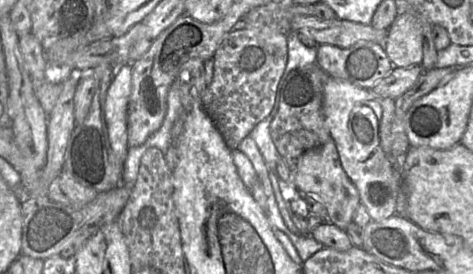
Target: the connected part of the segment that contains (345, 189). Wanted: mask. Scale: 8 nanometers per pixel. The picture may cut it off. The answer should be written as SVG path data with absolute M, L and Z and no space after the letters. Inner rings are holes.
M332 138L322 146L310 149L299 157L294 173L291 172L291 180L302 194L309 194L320 200L327 209L328 221L346 231L348 225L353 222L360 197L357 188L342 168Z

